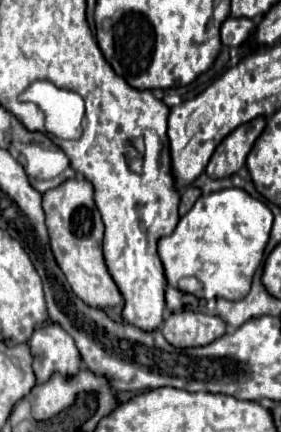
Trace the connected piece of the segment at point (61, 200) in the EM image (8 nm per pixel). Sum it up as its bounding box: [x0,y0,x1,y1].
[43,178,123,308]

